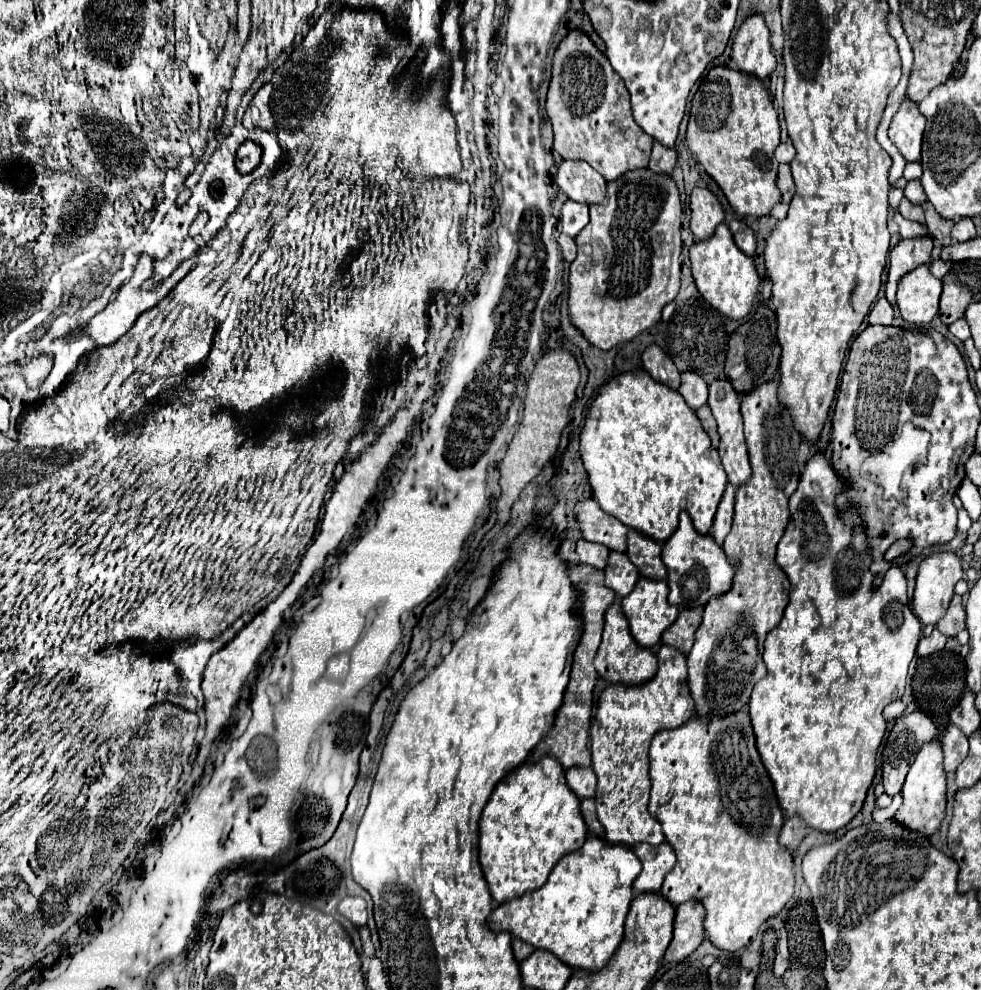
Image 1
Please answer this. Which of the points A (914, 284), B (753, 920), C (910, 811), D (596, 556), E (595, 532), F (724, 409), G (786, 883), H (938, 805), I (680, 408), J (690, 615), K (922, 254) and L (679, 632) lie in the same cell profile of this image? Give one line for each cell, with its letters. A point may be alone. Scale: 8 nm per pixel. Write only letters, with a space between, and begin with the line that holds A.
A
B G
C H
D
E
F
I
J L
K

